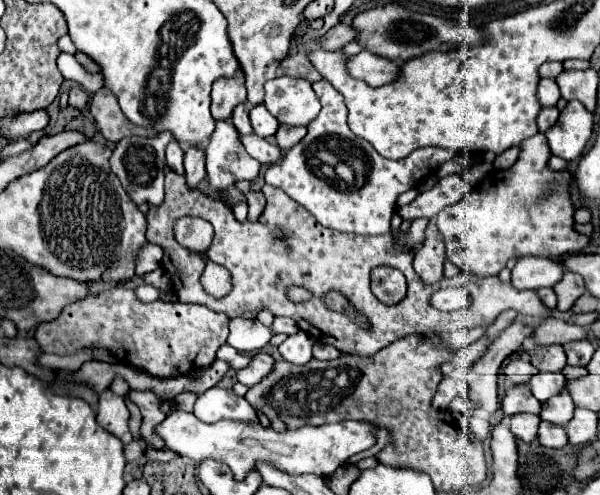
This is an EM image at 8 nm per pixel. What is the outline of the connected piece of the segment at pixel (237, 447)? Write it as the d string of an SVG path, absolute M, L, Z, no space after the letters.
M174 411L172 415L168 415L160 425L156 425L156 435L164 441L164 449L174 451L180 457L188 457L196 463L200 463L206 457L212 459L220 459L224 463L228 463L232 467L232 473L236 479L242 479L244 473L248 473L250 469L254 469L256 461L272 461L276 467L280 467L282 471L290 471L290 475L302 475L302 473L314 473L320 477L328 477L332 475L340 465L344 465L352 455L372 447L376 443L376 425L368 423L368 421L340 421L340 423L328 423L328 425L320 425L320 427L300 427L296 431L286 431L286 433L276 433L272 427L266 429L262 425L248 425L248 423L240 423L240 421L218 421L218 423L200 423L192 413L184 413L184 411Z

